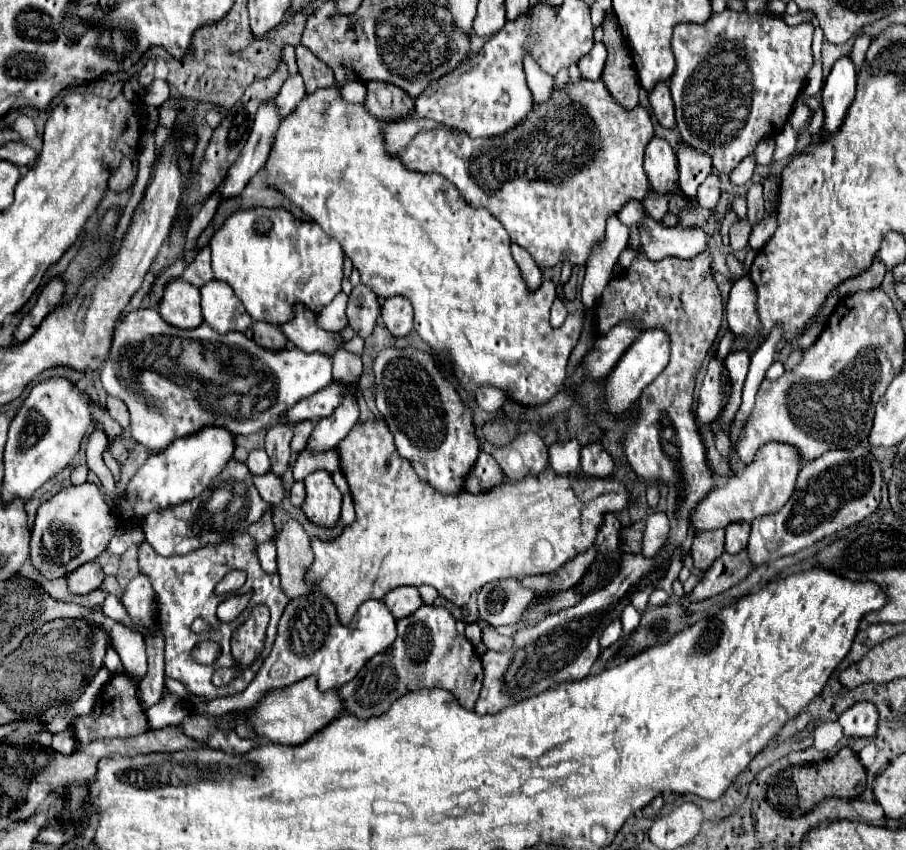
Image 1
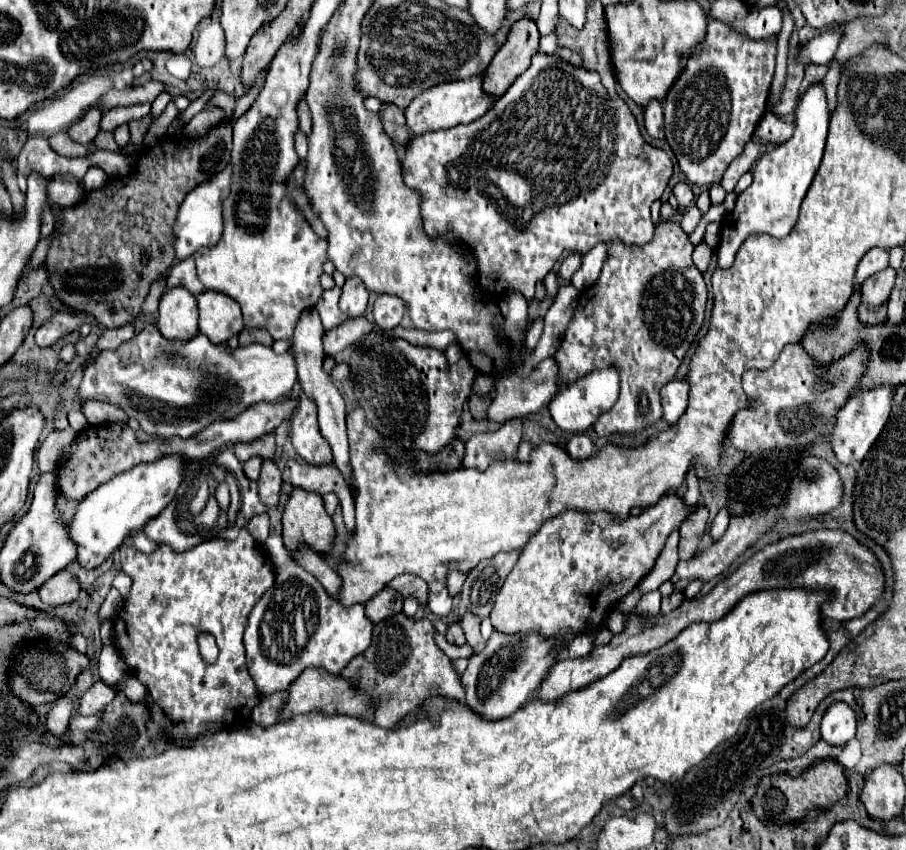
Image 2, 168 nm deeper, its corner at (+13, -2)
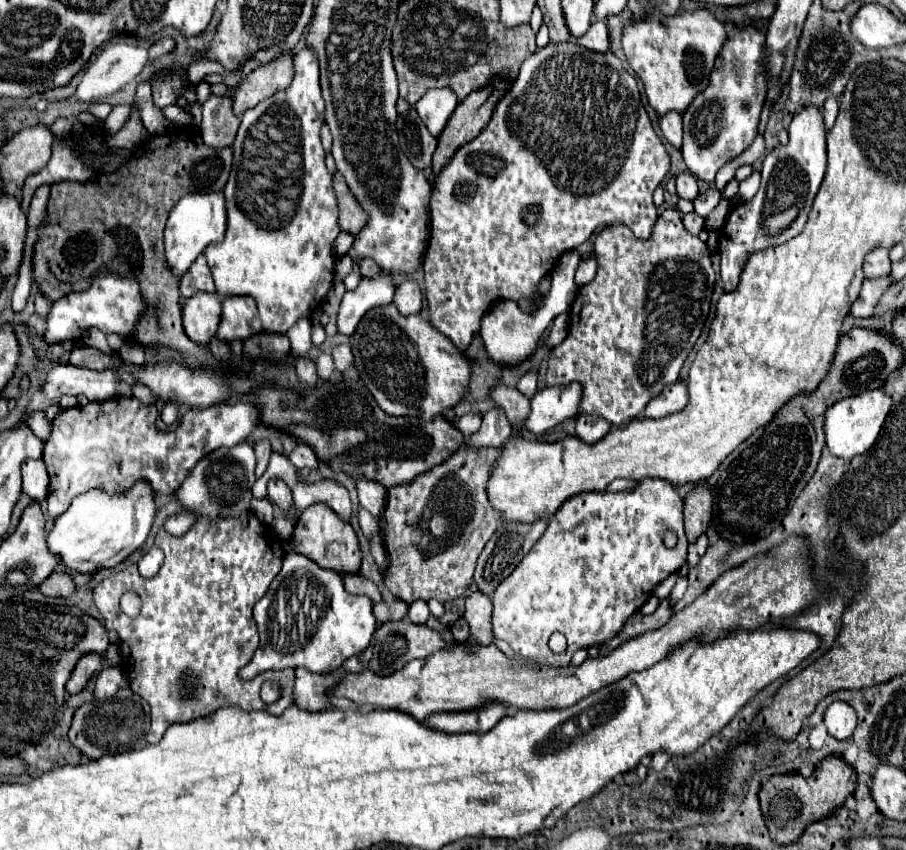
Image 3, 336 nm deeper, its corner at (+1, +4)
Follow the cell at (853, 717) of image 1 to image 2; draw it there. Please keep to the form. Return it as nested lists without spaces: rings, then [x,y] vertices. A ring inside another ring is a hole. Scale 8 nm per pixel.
[[[844,702],[832,704],[822,718],[820,732],[822,740],[830,746],[844,746],[856,734],[856,716],[852,714],[852,708],[844,706]]]

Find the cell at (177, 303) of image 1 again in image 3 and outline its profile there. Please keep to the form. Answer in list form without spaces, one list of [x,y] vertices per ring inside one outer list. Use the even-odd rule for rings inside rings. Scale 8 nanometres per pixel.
[[[196,292],[182,306],[182,322],[190,340],[206,344],[216,336],[216,328],[222,316],[222,304],[218,294]]]

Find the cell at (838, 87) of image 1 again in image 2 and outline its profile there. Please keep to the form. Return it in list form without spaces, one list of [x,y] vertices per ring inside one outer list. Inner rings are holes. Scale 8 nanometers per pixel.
[[[822,84],[810,86],[794,112],[794,134],[788,142],[776,146],[774,150],[766,150],[758,162],[752,168],[754,182],[748,190],[738,194],[736,206],[730,212],[730,216],[724,220],[720,228],[720,244],[718,244],[718,268],[728,268],[734,264],[734,256],[742,244],[742,240],[748,234],[770,234],[774,238],[784,238],[792,232],[800,204],[814,180],[814,174],[820,166],[822,152],[824,152],[824,142],[828,136],[828,106],[826,106],[826,94]]]

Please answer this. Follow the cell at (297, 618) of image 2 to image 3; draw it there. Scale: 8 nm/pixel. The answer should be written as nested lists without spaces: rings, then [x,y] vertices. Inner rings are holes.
[[[300,554],[284,556],[280,574],[254,606],[254,620],[260,634],[260,648],[252,662],[240,670],[242,680],[252,680],[266,670],[300,666],[318,674],[334,672],[350,656],[364,652],[376,630],[372,600],[348,594],[338,572],[324,570]]]

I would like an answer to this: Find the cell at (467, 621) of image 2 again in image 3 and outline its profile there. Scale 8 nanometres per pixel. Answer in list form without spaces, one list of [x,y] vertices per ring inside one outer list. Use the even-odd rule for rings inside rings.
[[[474,592],[472,596],[468,596],[464,618],[470,624],[472,638],[480,644],[490,644],[494,640],[490,614],[492,614],[492,600],[488,596],[480,592]]]

